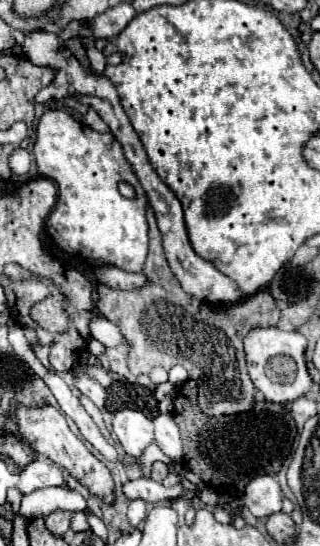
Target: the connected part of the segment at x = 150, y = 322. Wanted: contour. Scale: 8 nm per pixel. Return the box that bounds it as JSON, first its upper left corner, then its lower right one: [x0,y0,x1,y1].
[97,204,281,416]

